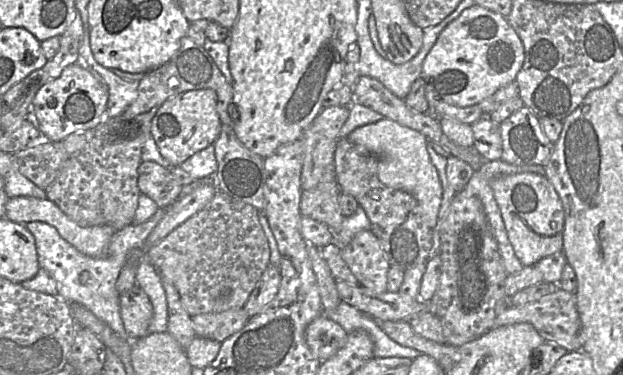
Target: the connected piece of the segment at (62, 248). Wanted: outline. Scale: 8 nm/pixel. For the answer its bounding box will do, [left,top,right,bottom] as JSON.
[25,209,165,338]

